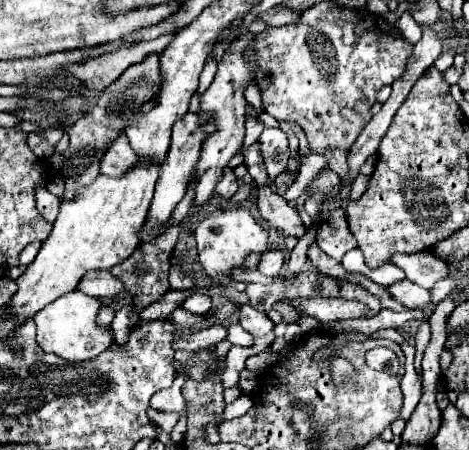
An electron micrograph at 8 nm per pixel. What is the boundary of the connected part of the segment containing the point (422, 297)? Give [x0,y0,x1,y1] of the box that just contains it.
[388,280,430,310]

